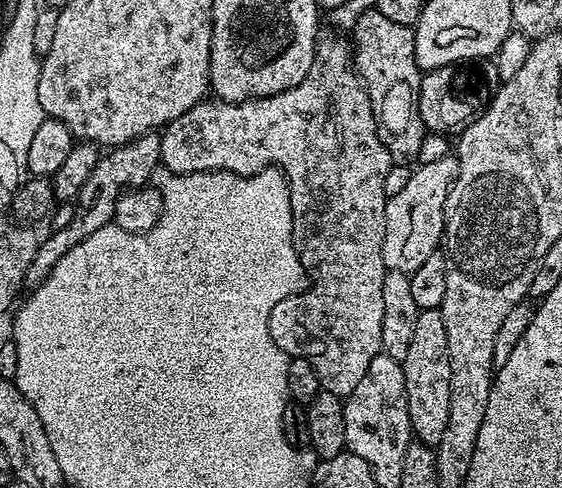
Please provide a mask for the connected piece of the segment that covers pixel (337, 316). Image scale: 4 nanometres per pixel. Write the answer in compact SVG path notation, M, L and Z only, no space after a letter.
M323 36L319 40L312 59L312 67L308 67L308 75L296 83L288 91L280 91L280 95L268 95L257 97L251 101L219 101L217 99L204 99L196 107L184 111L175 121L170 122L161 130L162 160L161 164L171 173L214 173L223 169L225 173L238 173L241 177L249 177L252 171L277 167L286 176L290 185L290 202L292 203L292 239L298 252L300 263L306 269L308 287L295 297L284 299L276 303L270 312L270 334L274 345L280 347L287 357L303 357L316 367L316 375L320 379L322 389L325 392L340 398L347 398L352 391L356 391L356 383L364 379L364 371L368 371L368 363L376 354L382 352L382 324L384 323L384 279L387 275L384 263L384 235L386 234L386 203L387 196L384 191L384 175L388 175L392 158L389 151L378 134L378 122L374 120L370 94L367 93L362 78L358 76L358 70L354 67L354 58L349 44L341 41L341 36Z

